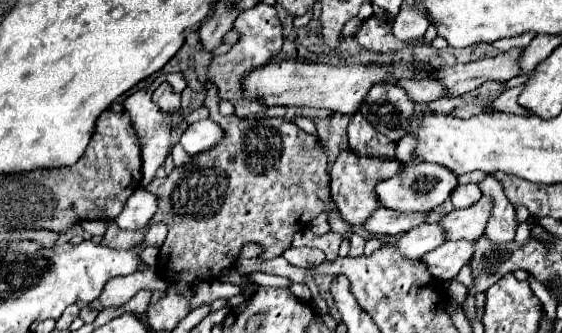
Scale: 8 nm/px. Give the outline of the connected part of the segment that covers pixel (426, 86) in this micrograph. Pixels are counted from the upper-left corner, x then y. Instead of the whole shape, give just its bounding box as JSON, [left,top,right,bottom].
[393,65,447,105]

